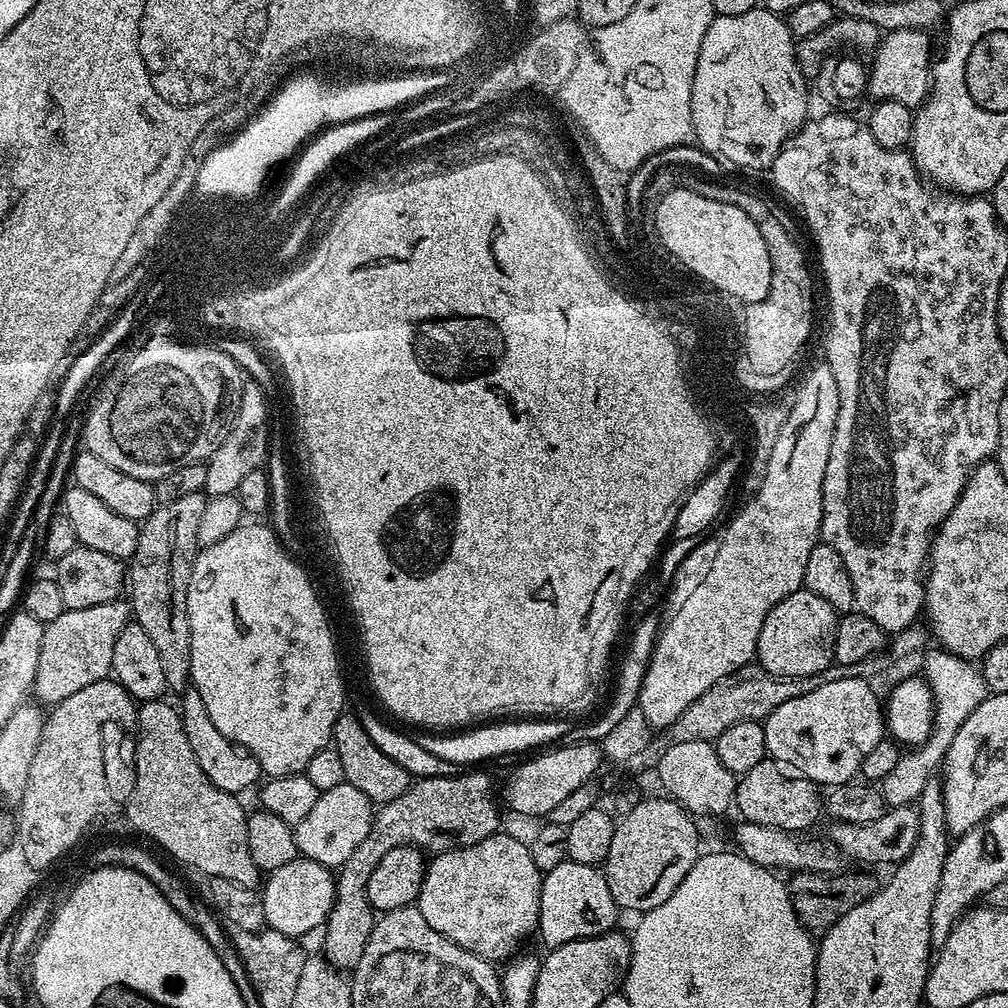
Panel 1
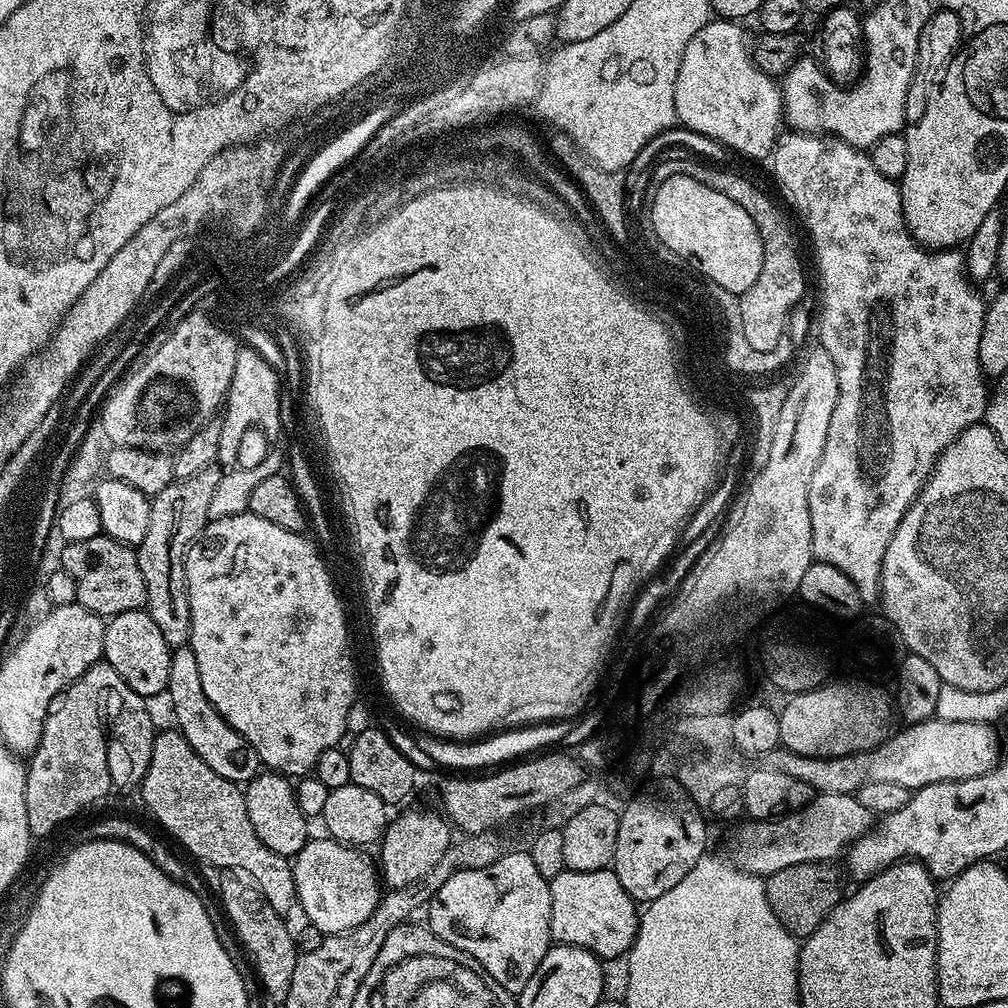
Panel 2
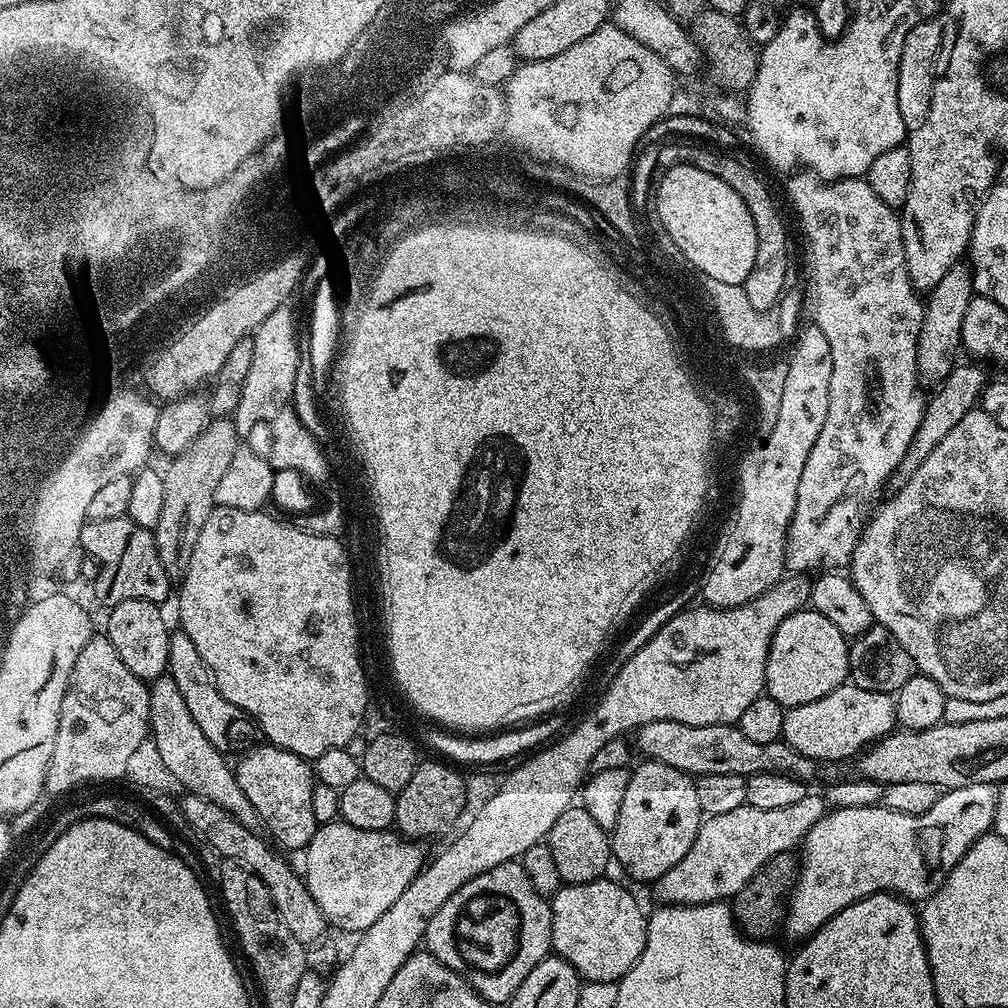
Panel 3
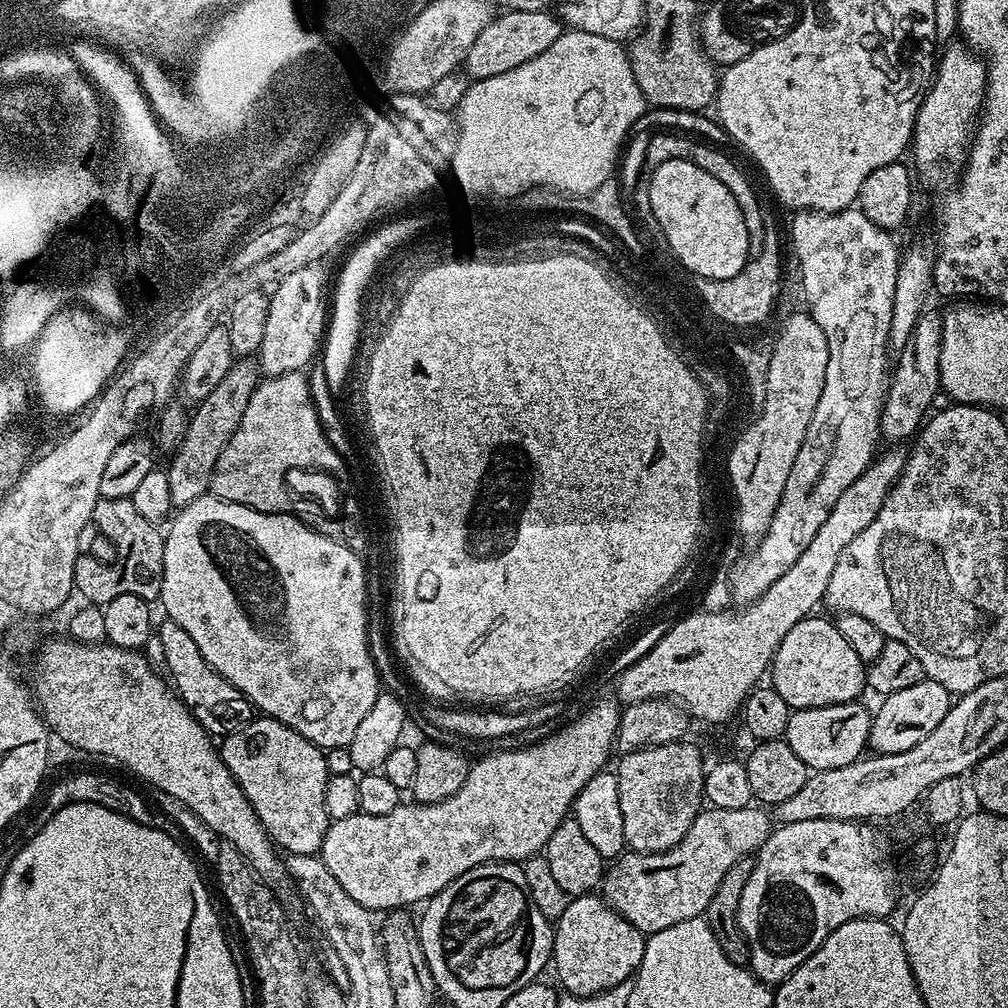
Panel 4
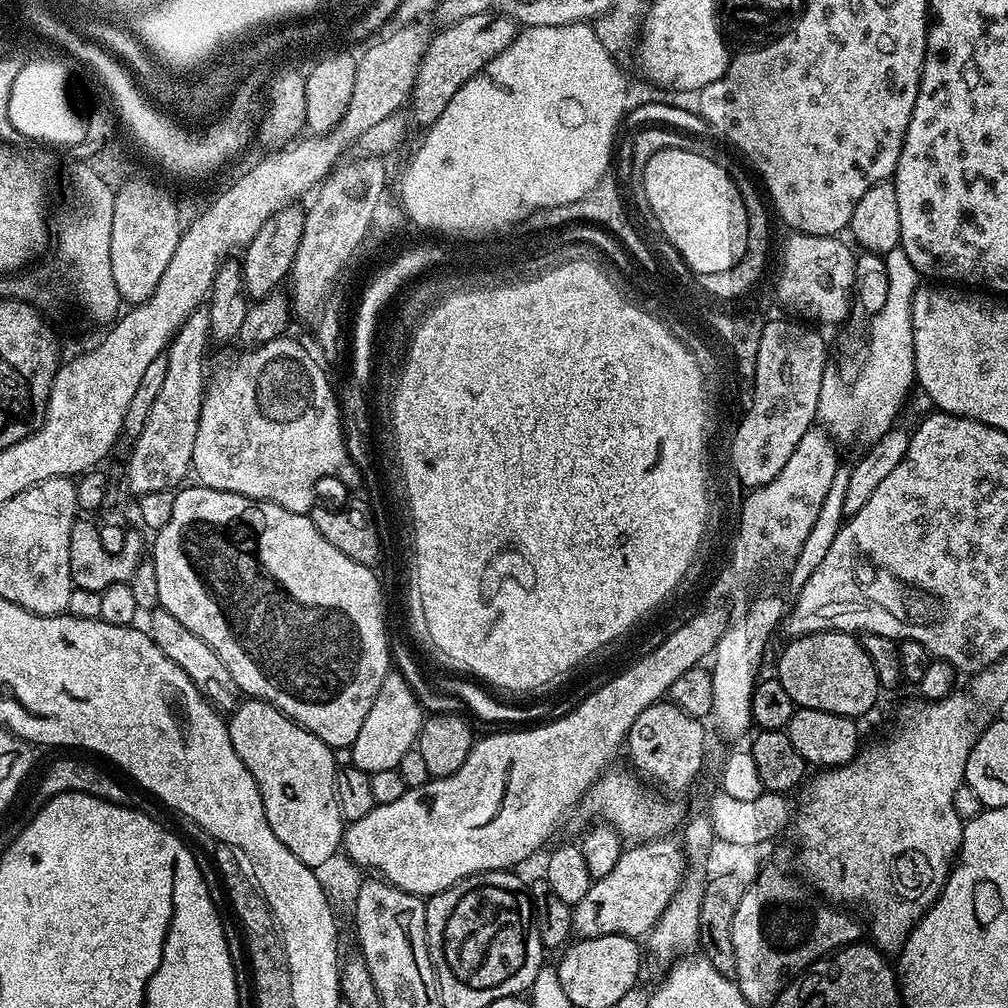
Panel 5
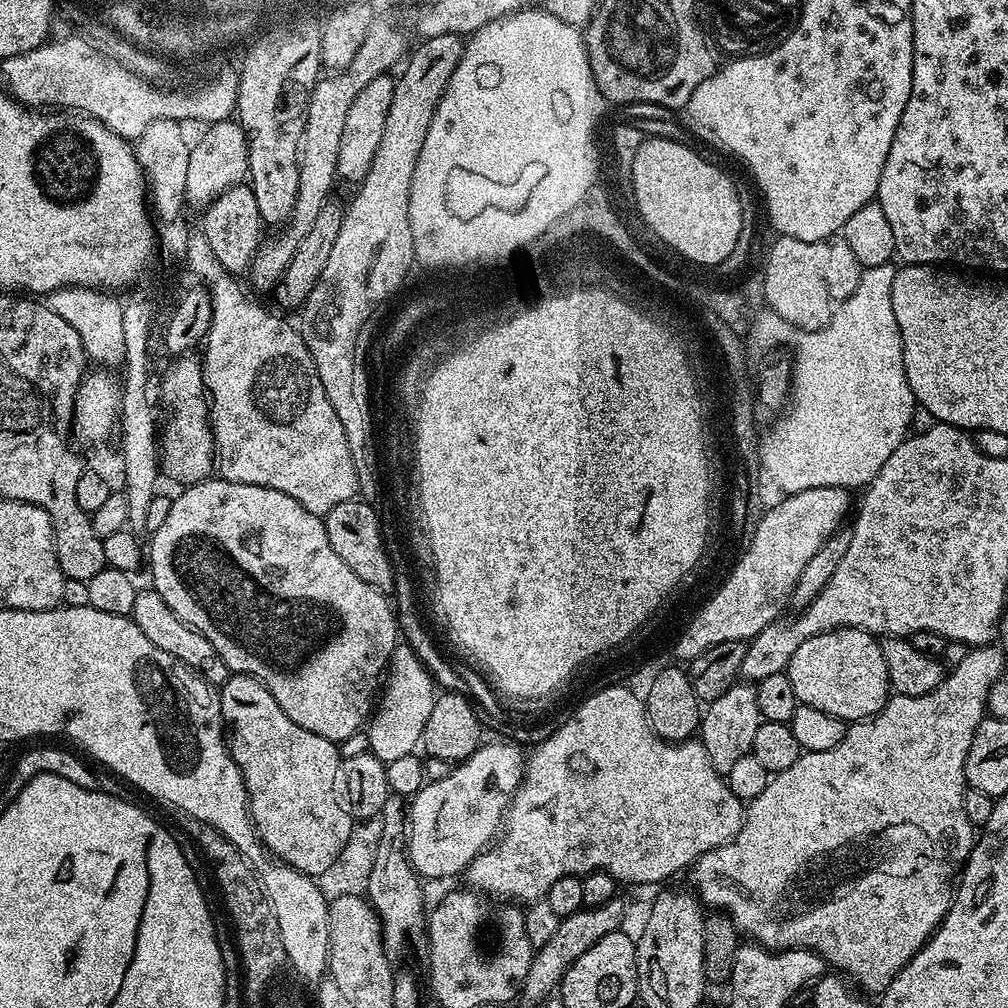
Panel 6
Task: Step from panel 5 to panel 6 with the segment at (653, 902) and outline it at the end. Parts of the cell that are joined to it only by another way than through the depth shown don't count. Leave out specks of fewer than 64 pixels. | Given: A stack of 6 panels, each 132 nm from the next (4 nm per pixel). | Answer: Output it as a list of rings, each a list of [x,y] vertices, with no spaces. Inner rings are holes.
[[[620,898],[607,900],[606,903],[599,904],[596,908],[585,906],[580,911],[563,917],[558,930],[554,930],[554,935],[550,937],[550,942],[546,942],[546,946],[535,949],[522,989],[523,999],[528,999],[532,1004],[537,1003],[536,1005],[549,999],[559,989],[560,980],[568,965],[574,963],[578,958],[582,958],[582,954],[586,954],[586,950],[590,950],[590,946],[594,946],[594,942],[598,942],[598,938],[615,932],[621,927],[620,919],[624,916],[622,900]]]

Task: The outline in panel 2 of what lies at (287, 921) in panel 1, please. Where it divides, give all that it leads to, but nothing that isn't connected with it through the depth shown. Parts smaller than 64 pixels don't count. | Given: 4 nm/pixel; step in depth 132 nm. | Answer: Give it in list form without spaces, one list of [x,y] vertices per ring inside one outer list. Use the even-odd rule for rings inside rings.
[[[331,838],[323,839],[309,839],[308,843],[302,846],[300,853],[291,861],[291,865],[294,886],[297,887],[296,902],[299,911],[304,911],[303,919],[316,926],[323,934],[333,936],[366,922],[366,918],[374,914],[382,895],[382,877],[378,871],[377,861],[373,857],[371,860],[366,854],[367,851],[353,848],[350,844],[340,844]]]

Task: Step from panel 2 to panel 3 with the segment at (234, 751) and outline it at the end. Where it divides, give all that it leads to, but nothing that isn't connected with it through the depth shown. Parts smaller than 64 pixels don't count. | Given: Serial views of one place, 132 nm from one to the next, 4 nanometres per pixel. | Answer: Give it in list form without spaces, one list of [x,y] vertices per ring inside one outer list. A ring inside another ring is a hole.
[[[176,630],[168,637],[168,670],[167,675],[172,676],[174,683],[190,710],[191,717],[198,722],[199,729],[209,738],[210,742],[223,754],[243,754],[253,747],[258,740],[258,729],[251,716],[234,702],[226,702],[214,682],[212,672],[202,662],[202,654],[198,654],[190,634],[182,630]],[[257,736],[257,740],[256,740]]]

